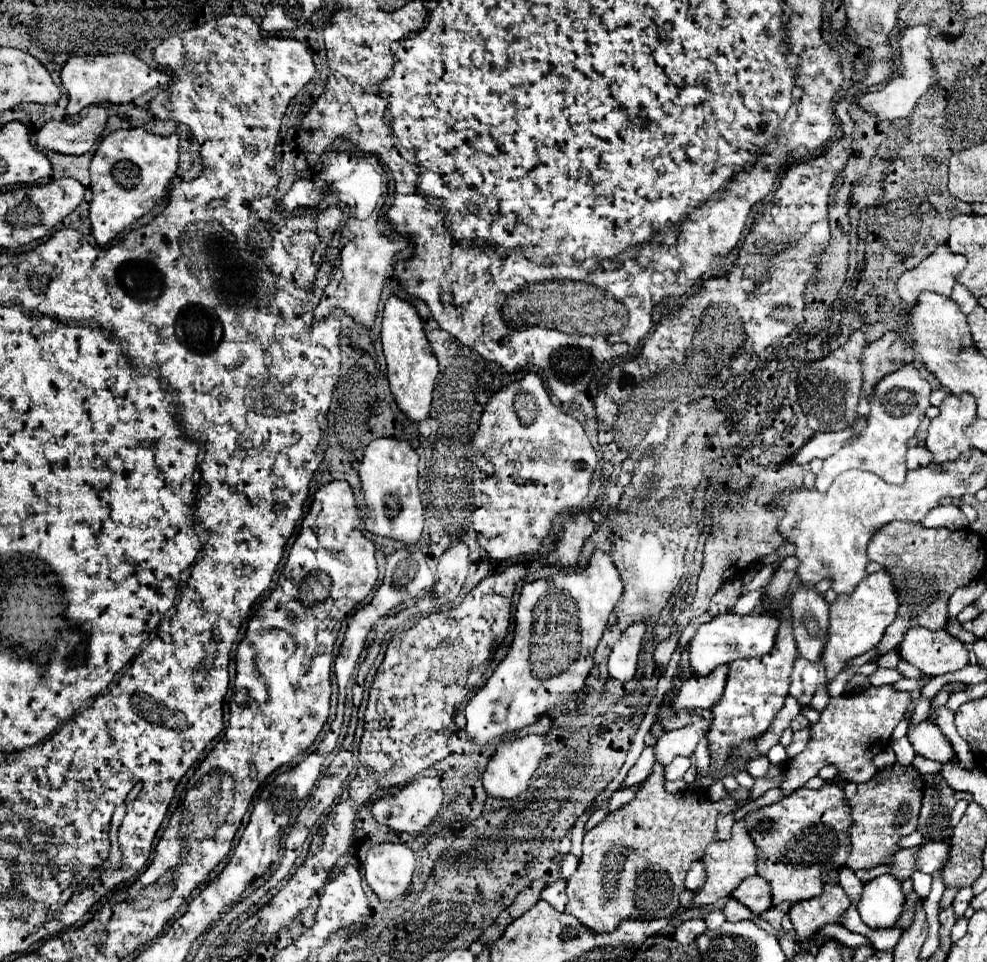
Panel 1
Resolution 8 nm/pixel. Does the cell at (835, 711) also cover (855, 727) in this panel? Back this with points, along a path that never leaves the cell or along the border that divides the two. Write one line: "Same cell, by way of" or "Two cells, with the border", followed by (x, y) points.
Same cell, by way of (845, 720)

